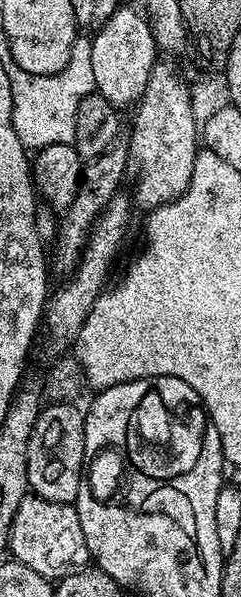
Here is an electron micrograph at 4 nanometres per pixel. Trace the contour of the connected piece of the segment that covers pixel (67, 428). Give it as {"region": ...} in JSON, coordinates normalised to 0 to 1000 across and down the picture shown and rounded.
{"region":[[[220,673],[174,682],[112,754],[124,819],[178,836],[228,843],[303,844],[315,839],[361,776],[353,690],[320,685],[320,680],[303,673]]]}

